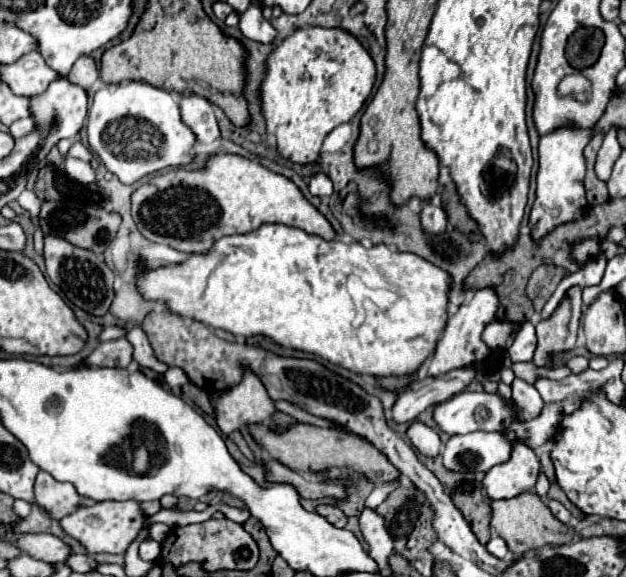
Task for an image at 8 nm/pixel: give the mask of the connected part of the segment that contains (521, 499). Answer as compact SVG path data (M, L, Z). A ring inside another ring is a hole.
M523 492L523 496L515 496L511 500L491 500L491 528L507 542L509 550L515 556L521 556L529 550L539 550L545 544L571 542L573 530L561 524L547 508L547 504L535 492Z

